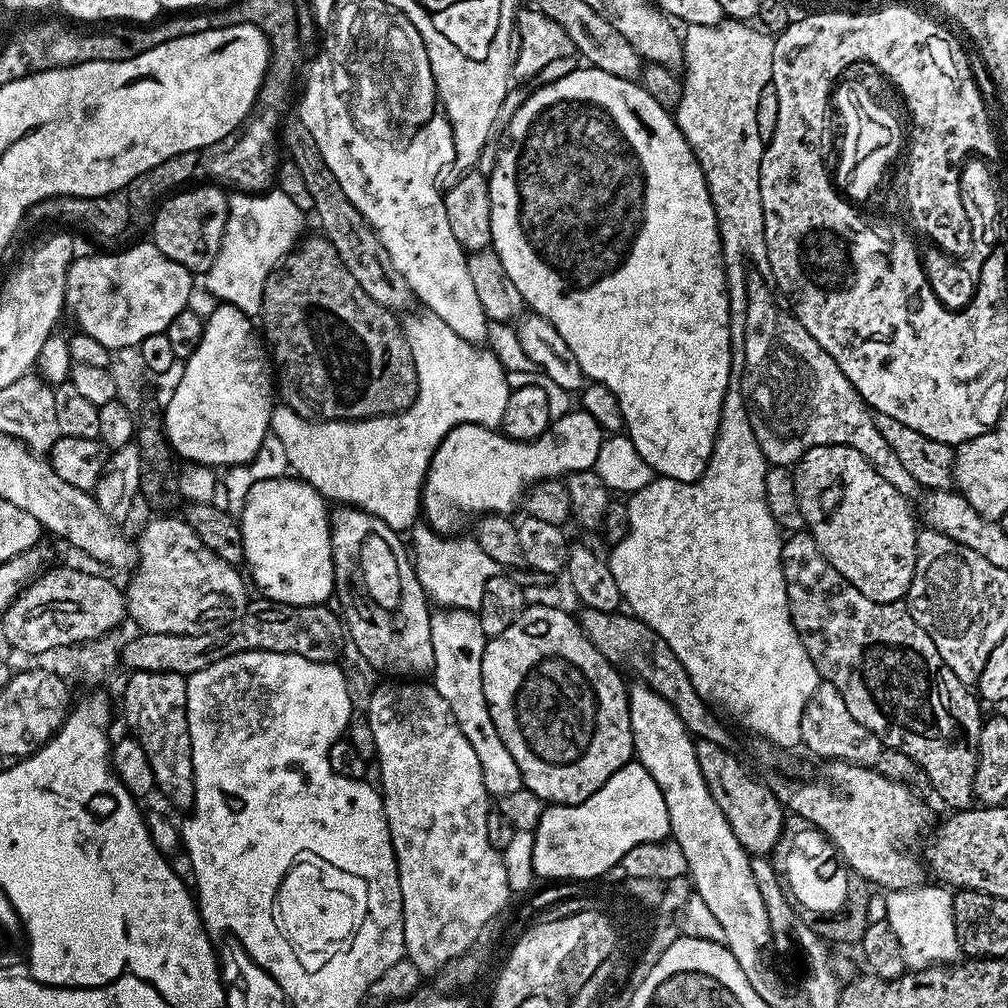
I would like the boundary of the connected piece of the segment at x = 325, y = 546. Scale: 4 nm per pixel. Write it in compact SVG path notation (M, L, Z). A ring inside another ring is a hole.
M299 478L254 482L246 506L238 514L244 564L261 597L283 604L322 604L332 596L335 568L332 561L330 508L317 488Z

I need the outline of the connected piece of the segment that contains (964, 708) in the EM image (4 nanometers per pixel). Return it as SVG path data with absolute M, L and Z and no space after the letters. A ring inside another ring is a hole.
M807 530L791 533L784 540L782 574L794 630L806 654L810 654L810 662L814 662L821 681L838 689L838 694L842 694L846 707L850 709L850 715L862 722L866 730L873 732L885 748L910 754L910 758L926 770L931 791L936 791L941 802L949 804L949 809L969 807L974 800L972 787L980 757L978 742L982 704L970 691L969 685L964 684L958 674L946 666L946 662L942 662L938 646L934 646L930 634L914 622L907 603L883 604L866 598L862 590L855 588L850 581L842 578L842 574L838 574L838 570L834 570L834 566L830 566L818 542Z

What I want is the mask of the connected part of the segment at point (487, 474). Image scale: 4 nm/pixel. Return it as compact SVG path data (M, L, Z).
M569 410L564 416L555 417L548 425L548 431L533 441L511 440L503 431L488 428L485 424L460 424L452 428L429 462L422 497L422 512L424 516L428 515L426 523L436 532L452 534L467 516L476 518L481 514L512 514L528 489L538 481L567 478L573 472L595 469L605 439L606 429L583 410Z

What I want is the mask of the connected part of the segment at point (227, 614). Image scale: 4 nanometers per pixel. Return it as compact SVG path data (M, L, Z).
M160 514L155 517L140 532L140 540L135 541L137 550L137 558L134 565L134 571L131 573L126 589L126 612L130 619L137 623L141 632L153 632L154 634L186 634L187 632L201 631L205 626L215 626L225 620L232 620L235 616L240 615L244 611L245 606L250 602L250 595L244 589L245 577L239 576L237 569L231 564L222 562L222 558L218 558L218 554L214 554L214 550L210 550L202 542L202 538L198 538L198 534L194 534L194 530L190 530L190 526L183 518L177 518L172 514Z

